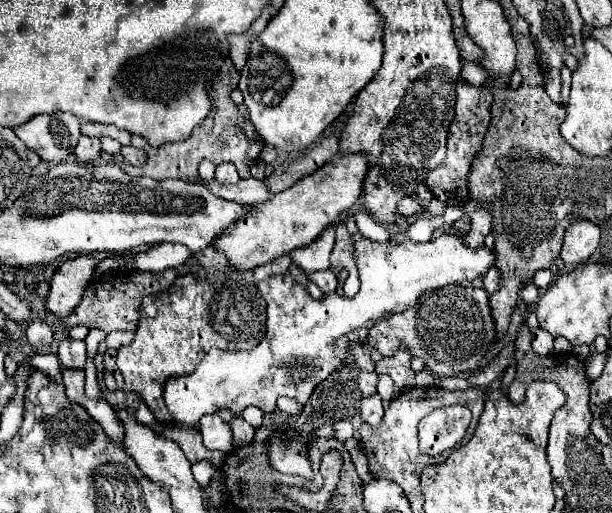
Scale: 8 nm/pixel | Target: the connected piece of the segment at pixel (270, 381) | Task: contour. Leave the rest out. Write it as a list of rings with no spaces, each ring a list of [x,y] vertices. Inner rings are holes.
[[[455,232],[431,238],[425,244],[417,244],[403,234],[397,234],[387,244],[377,244],[355,234],[353,242],[361,280],[361,290],[353,298],[325,294],[323,302],[315,302],[289,272],[257,284],[267,302],[265,338],[253,350],[227,352],[213,348],[203,356],[193,374],[171,376],[165,382],[163,398],[177,426],[197,430],[195,424],[203,416],[223,408],[241,414],[247,406],[257,406],[265,414],[271,414],[279,396],[305,404],[313,394],[313,388],[343,364],[349,342],[365,342],[367,330],[383,320],[383,316],[403,312],[407,306],[415,304],[425,290],[435,290],[453,282],[473,282],[497,264],[493,248],[481,246],[471,250],[463,236]]]

